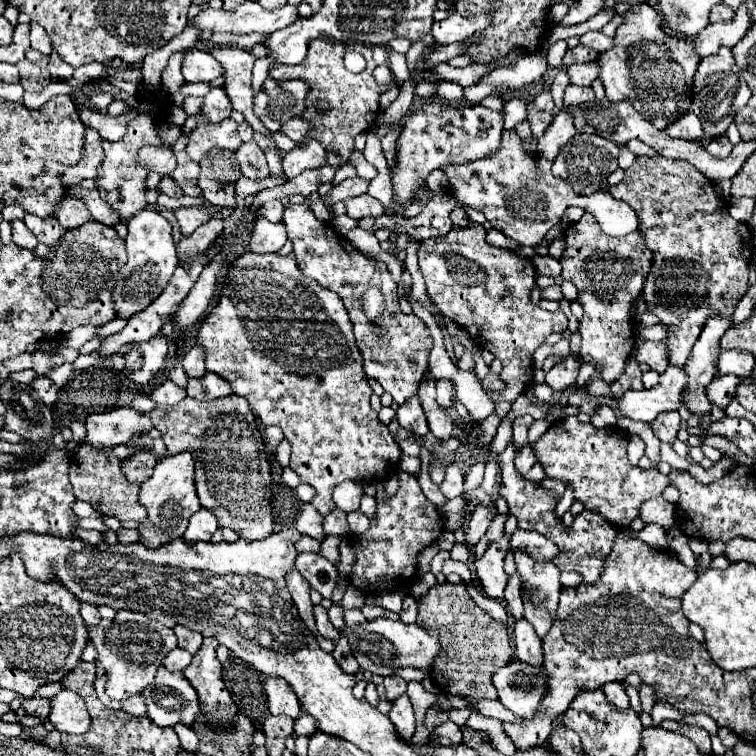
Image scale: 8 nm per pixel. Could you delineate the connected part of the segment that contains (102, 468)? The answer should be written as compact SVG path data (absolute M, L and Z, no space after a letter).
M85 443L75 451L75 455L71 457L71 469L69 469L69 481L73 485L73 493L77 499L87 501L95 511L99 511L101 515L109 515L109 517L117 517L119 521L143 521L147 519L145 507L139 505L137 501L137 493L139 493L139 485L129 483L125 479L125 475L121 473L121 461L113 455L111 449L101 449L99 453L91 447L87 447Z

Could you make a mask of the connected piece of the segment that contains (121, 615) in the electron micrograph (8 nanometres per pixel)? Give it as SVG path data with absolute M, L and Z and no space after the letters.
M117 611L113 621L101 619L99 625L89 627L89 641L97 649L97 663L105 669L107 695L115 701L129 699L151 685L155 671L163 665L167 653L177 647L173 629L135 611Z

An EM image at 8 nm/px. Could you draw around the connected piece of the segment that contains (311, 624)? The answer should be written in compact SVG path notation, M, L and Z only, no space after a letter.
M295 567L287 575L287 589L289 589L289 593L291 593L291 597L293 597L293 601L295 601L297 609L299 609L299 615L305 621L305 625L313 633L317 633L315 617L313 617L313 603L311 603L311 597L309 597L311 585L307 585L307 581L303 581L303 575Z

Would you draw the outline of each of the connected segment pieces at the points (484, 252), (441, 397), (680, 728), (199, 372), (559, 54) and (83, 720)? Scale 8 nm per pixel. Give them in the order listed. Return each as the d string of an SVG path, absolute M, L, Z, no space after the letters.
M469 221L471 227L453 227L447 235L427 239L419 245L419 267L423 271L425 283L427 283L427 295L433 299L433 303L445 313L449 319L453 319L459 327L463 327L477 347L491 351L495 357L503 361L501 381L505 383L505 389L499 391L499 397L491 397L495 403L495 415L503 419L513 401L533 383L533 351L545 341L551 333L563 333L567 329L567 317L563 311L551 313L541 309L539 305L531 303L531 289L535 285L535 267L529 259L519 259L507 249L493 247L485 241L485 229L479 223Z
M437 379L435 381L437 385L437 403L447 411L453 407L453 397L455 397L455 391L453 391L453 383L447 381L447 379Z
M663 721L661 727L665 731L685 735L687 739L691 739L697 745L697 749L701 749L701 753L711 753L711 739L709 739L709 733L705 729L695 727L695 725L683 725L683 723L677 723L677 721Z
M195 345L185 355L185 359L183 359L183 371L185 371L187 377L195 377L195 379L199 379L199 377L203 377L207 373L207 369L205 369L205 357L203 357L203 349L201 347Z
M555 41L547 51L547 63L551 67L561 67L561 59L563 59L565 51L567 51L567 43L565 41Z
M59 691L51 699L49 721L61 733L87 733L91 719L85 709L83 699L75 691Z

